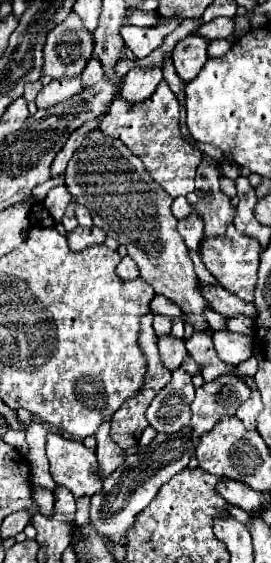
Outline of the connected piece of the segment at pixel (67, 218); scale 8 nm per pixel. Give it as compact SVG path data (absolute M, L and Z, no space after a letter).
M72 200L68 204L68 208L66 208L66 212L64 212L64 218L62 218L62 224L64 224L66 232L72 232L78 226L78 220L76 220L76 214L74 214L74 206L76 206L76 202Z

